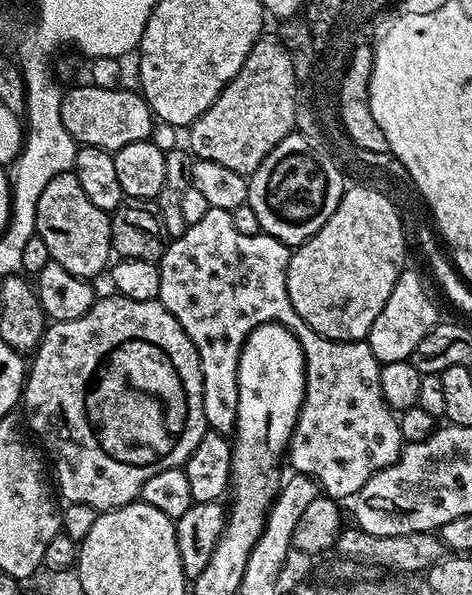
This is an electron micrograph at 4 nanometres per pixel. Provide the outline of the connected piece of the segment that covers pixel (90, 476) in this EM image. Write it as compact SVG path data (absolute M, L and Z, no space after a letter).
M120 294L112 295L113 296L102 295L98 298L97 301L91 306L91 310L87 310L87 314L83 314L83 318L71 318L71 322L53 322L46 327L45 336L41 339L41 344L37 347L36 353L32 357L32 360L34 359L33 364L31 360L31 363L28 365L27 375L25 377L25 387L23 389L23 408L25 404L26 410L29 411L29 420L27 416L28 431L36 437L39 441L40 447L47 453L48 459L51 461L52 471L53 468L57 471L57 484L55 480L55 488L59 493L60 499L71 504L86 504L87 506L91 506L92 508L98 510L122 508L124 504L134 503L134 501L140 497L143 486L147 482L147 478L155 478L155 474L159 474L159 470L182 467L187 457L189 457L195 450L195 446L199 446L199 442L204 438L207 431L205 411L203 410L203 378L201 377L201 359L195 350L195 346L191 342L191 338L183 330L183 326L179 326L177 319L175 319L174 316L161 305L160 299L136 300L135 298L127 298L126 296L122 296Z

